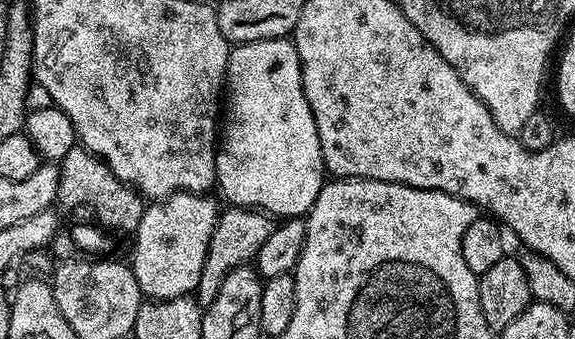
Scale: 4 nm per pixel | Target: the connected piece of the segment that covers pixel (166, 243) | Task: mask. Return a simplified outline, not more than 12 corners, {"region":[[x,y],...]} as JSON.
{"region":[[177,193],[143,212],[129,266],[140,296],[190,296],[220,208]]}

